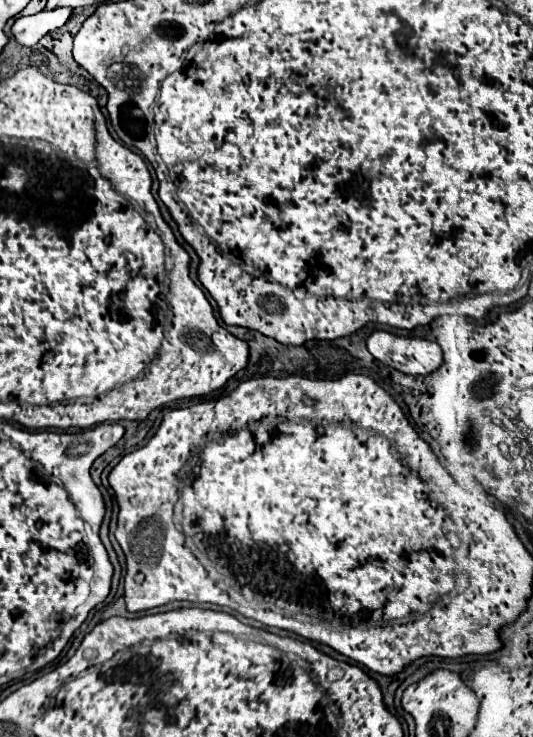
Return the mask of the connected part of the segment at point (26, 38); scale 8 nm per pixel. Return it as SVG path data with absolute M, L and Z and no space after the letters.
M54 9L54 11L40 11L36 15L28 17L18 17L12 25L12 35L18 45L24 47L34 47L46 33L62 27L72 9Z

